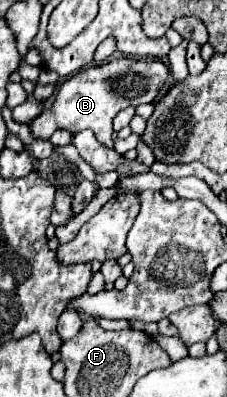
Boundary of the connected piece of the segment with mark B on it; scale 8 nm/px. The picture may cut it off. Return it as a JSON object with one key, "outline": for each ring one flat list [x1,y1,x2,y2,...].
{"outline":[[119,58,111,60,103,66,89,66,69,76,61,88,57,88,55,102,49,110,41,112,35,120,31,120,29,128,35,138,49,140,55,130,81,132,85,128,93,130,95,138,113,148,113,118,129,108,145,102,153,102,157,96,157,88,167,80,167,66,161,60,129,60]]}

